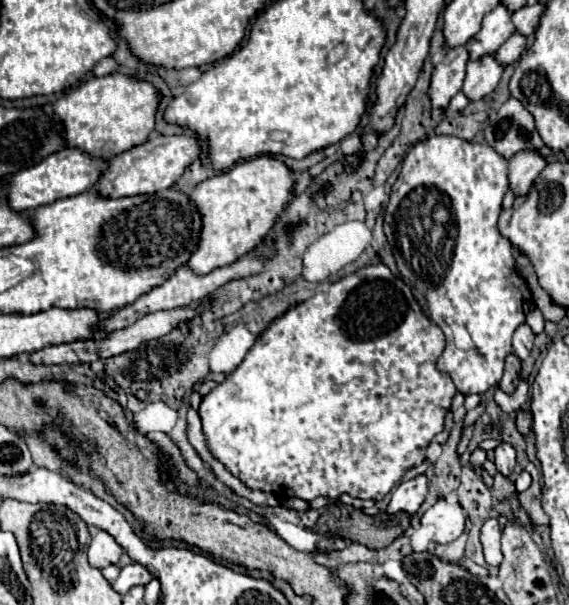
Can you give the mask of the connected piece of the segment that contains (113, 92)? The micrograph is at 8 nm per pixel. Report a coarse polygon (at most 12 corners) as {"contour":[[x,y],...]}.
{"contour":[[121,73],[53,103],[67,147],[111,159],[155,129],[159,95]]}

